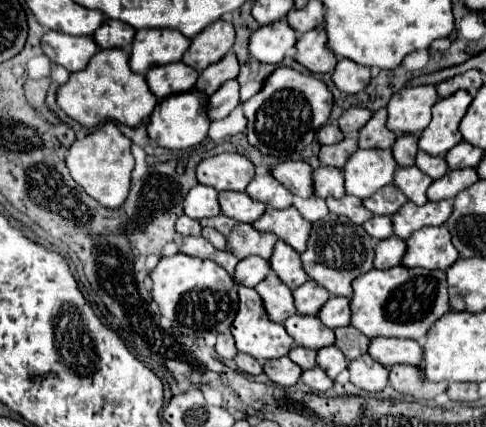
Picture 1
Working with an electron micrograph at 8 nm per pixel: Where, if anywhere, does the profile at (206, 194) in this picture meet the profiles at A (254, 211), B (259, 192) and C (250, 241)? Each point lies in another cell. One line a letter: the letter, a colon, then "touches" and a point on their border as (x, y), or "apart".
A: touches (219, 202)
B: apart
C: apart

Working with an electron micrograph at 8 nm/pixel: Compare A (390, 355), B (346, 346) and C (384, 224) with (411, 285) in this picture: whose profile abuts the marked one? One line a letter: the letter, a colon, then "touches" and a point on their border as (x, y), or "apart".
A: touches (397, 336)
B: touches (360, 331)
C: apart

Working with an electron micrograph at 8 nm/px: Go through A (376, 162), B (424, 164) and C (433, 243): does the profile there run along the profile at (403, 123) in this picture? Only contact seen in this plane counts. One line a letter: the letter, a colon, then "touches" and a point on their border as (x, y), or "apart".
A: apart
B: apart
C: apart

